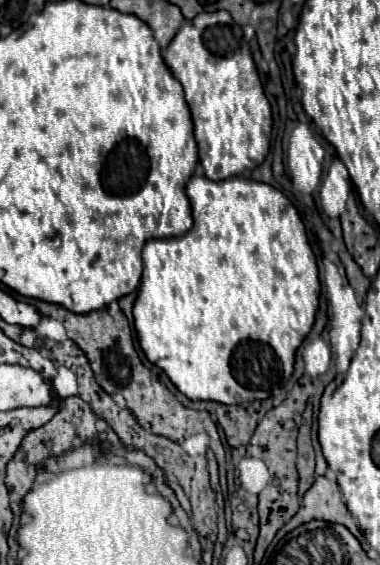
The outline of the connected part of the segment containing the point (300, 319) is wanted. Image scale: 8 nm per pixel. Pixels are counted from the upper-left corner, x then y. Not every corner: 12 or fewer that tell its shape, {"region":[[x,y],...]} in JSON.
{"region":[[248,178],[186,184],[148,240],[134,328],[190,400],[290,380],[320,280]]}

